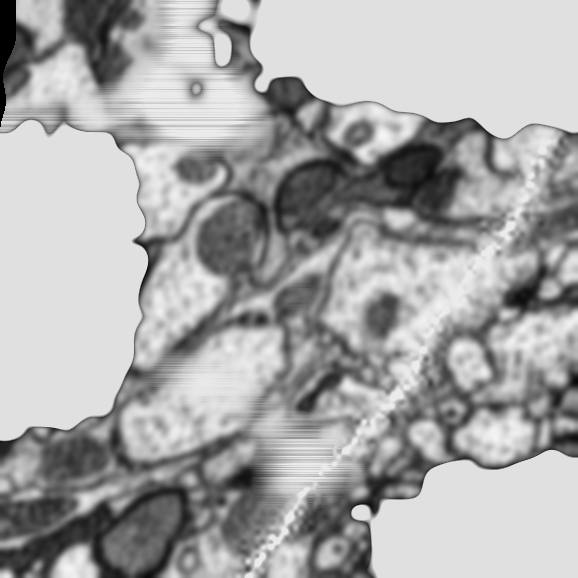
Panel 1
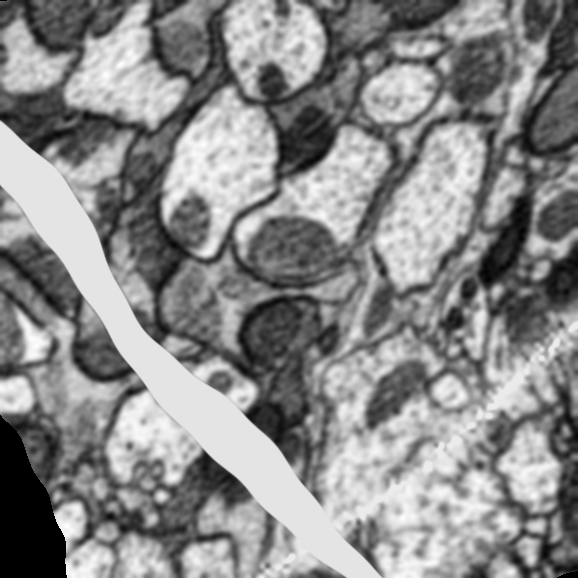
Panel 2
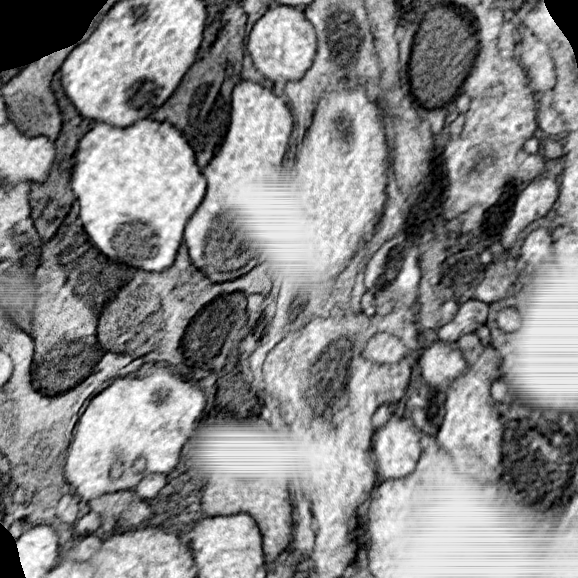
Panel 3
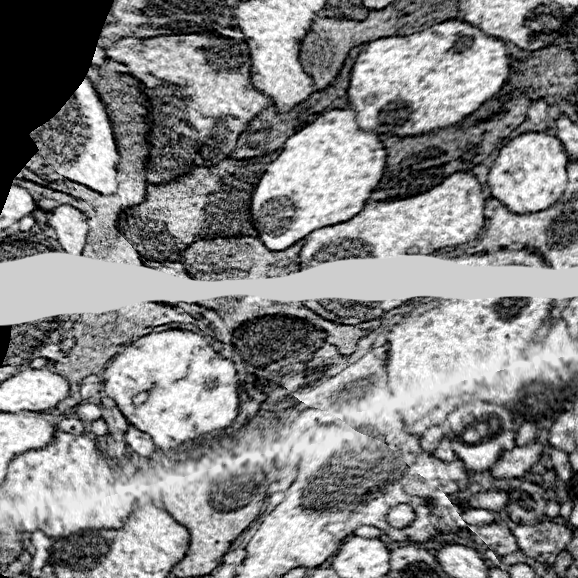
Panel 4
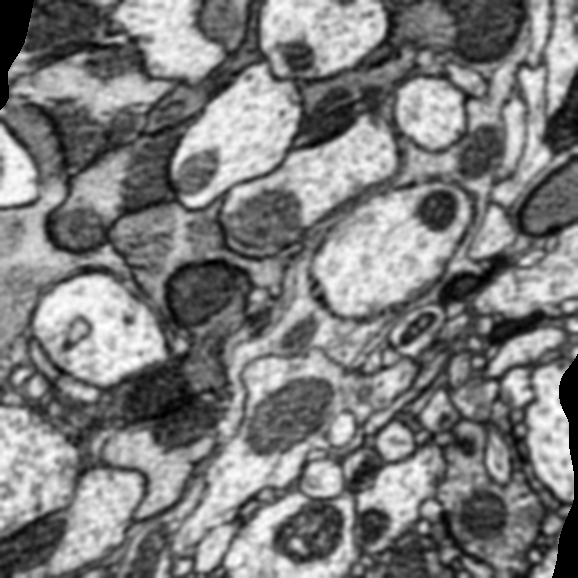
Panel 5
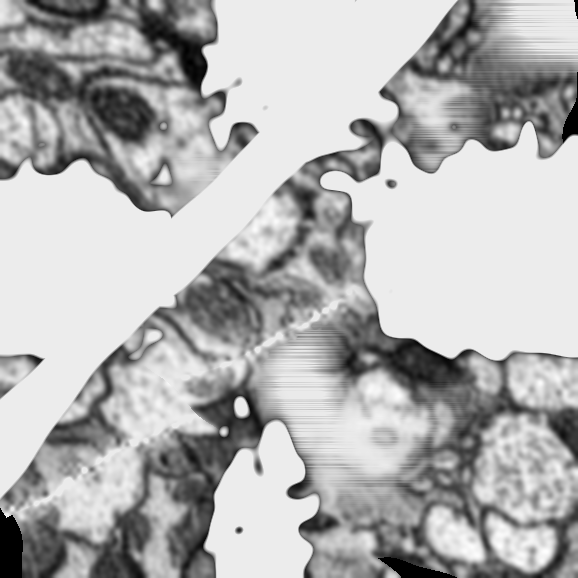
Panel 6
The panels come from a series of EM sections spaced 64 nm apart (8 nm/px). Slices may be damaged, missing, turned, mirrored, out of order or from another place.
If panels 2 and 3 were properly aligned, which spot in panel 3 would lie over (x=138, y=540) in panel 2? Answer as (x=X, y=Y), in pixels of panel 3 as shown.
(x=127, y=542)

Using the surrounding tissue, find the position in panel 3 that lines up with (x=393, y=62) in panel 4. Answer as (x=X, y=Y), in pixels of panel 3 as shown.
(x=95, y=64)

